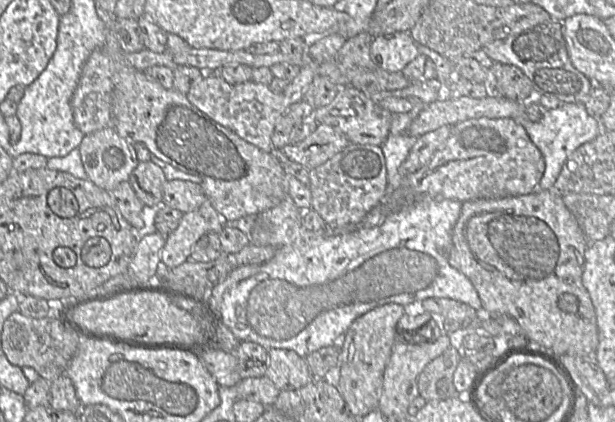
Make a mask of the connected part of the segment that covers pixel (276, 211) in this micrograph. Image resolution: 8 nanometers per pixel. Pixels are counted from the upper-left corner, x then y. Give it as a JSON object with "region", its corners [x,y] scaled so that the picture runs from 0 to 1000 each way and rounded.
{"region":[[[465,457],[460,476],[416,512],[405,573],[415,583],[442,583],[447,604],[433,623],[428,623],[421,642],[379,675],[364,692],[358,739],[351,742],[351,758],[356,773],[366,770],[377,791],[390,808],[408,808],[428,820],[433,827],[476,829],[491,848],[522,825],[548,818],[561,794],[571,768],[593,742],[623,723],[646,720],[654,727],[673,716],[686,716],[698,706],[728,706],[763,723],[776,737],[787,742],[779,699],[766,666],[750,645],[737,635],[728,621],[728,604],[735,588],[735,547],[748,514],[751,481],[720,469],[686,469],[667,491],[649,502],[631,509],[620,528],[605,538],[589,538],[558,557],[527,559],[512,555],[498,543],[491,526],[491,498],[486,495],[475,469]]]}

